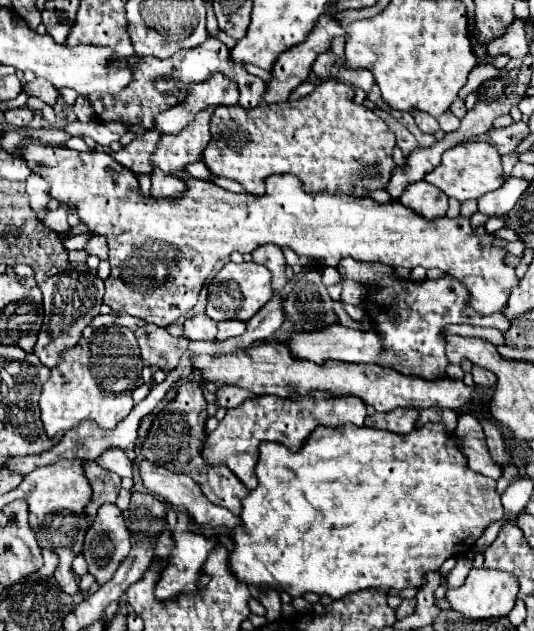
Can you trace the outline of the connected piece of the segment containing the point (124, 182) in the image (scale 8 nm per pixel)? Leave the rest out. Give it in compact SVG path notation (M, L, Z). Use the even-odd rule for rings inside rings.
M24 145L22 159L30 167L34 175L42 175L50 185L50 199L56 199L62 205L68 205L68 213L76 213L80 221L92 235L102 235L110 247L110 265L112 273L104 281L106 295L104 303L116 313L128 313L132 317L140 317L148 323L168 327L180 315L190 311L196 305L198 293L204 281L212 275L216 263L230 253L238 251L242 255L252 253L256 247L274 243L280 249L290 247L296 255L304 255L322 265L338 267L340 259L350 255L362 263L382 263L390 267L438 267L446 275L452 275L468 289L468 305L482 315L492 315L502 311L506 305L506 297L518 285L518 277L514 269L504 265L502 257L506 251L492 247L492 235L484 231L484 227L472 229L466 217L440 217L434 221L426 221L414 211L406 209L398 201L394 203L378 203L370 197L352 197L352 195L326 195L326 193L304 193L300 179L294 175L272 175L266 177L266 193L232 193L218 187L212 181L196 179L188 173L182 173L182 179L188 183L188 193L182 201L170 199L152 199L144 197L134 173L120 163L114 161L112 155L104 151L74 151L64 147L44 147L44 145Z

